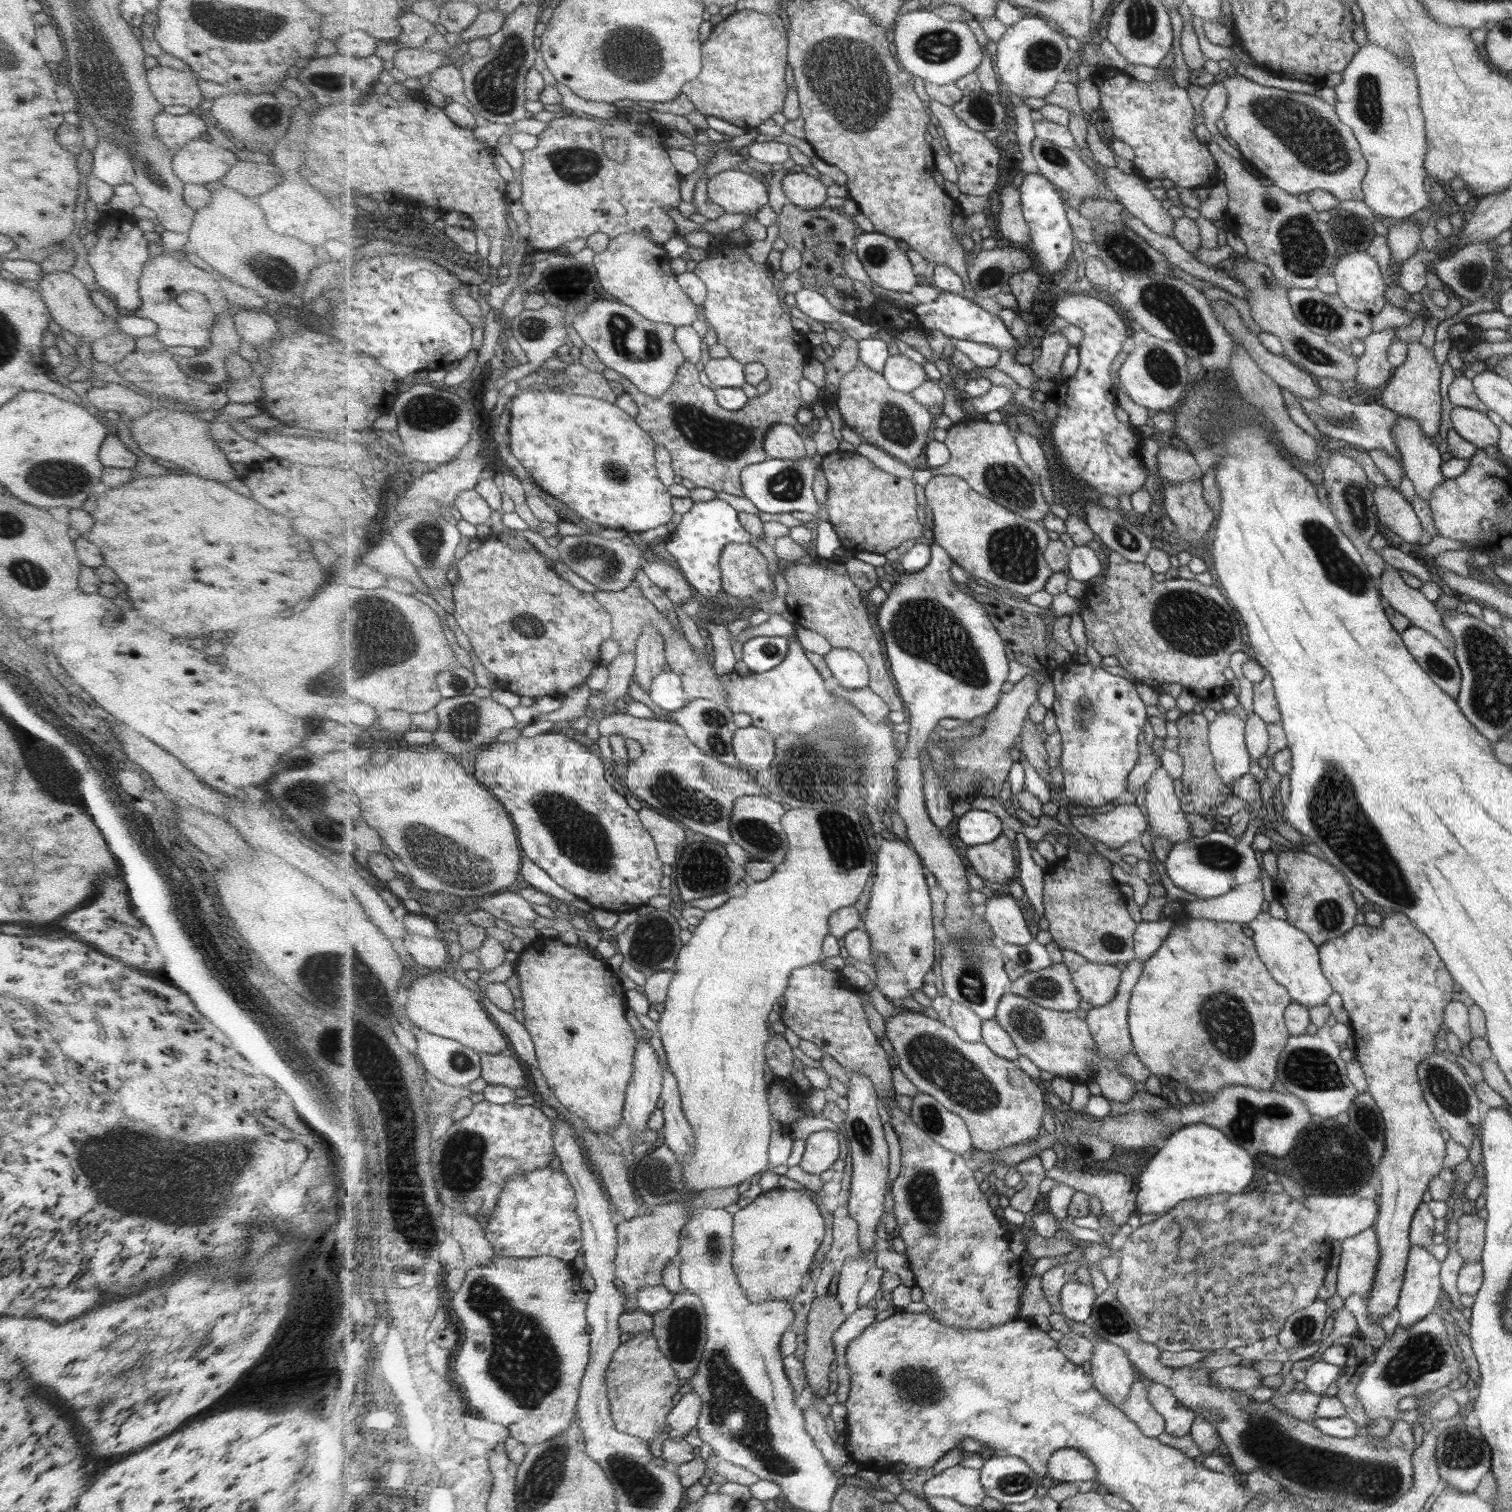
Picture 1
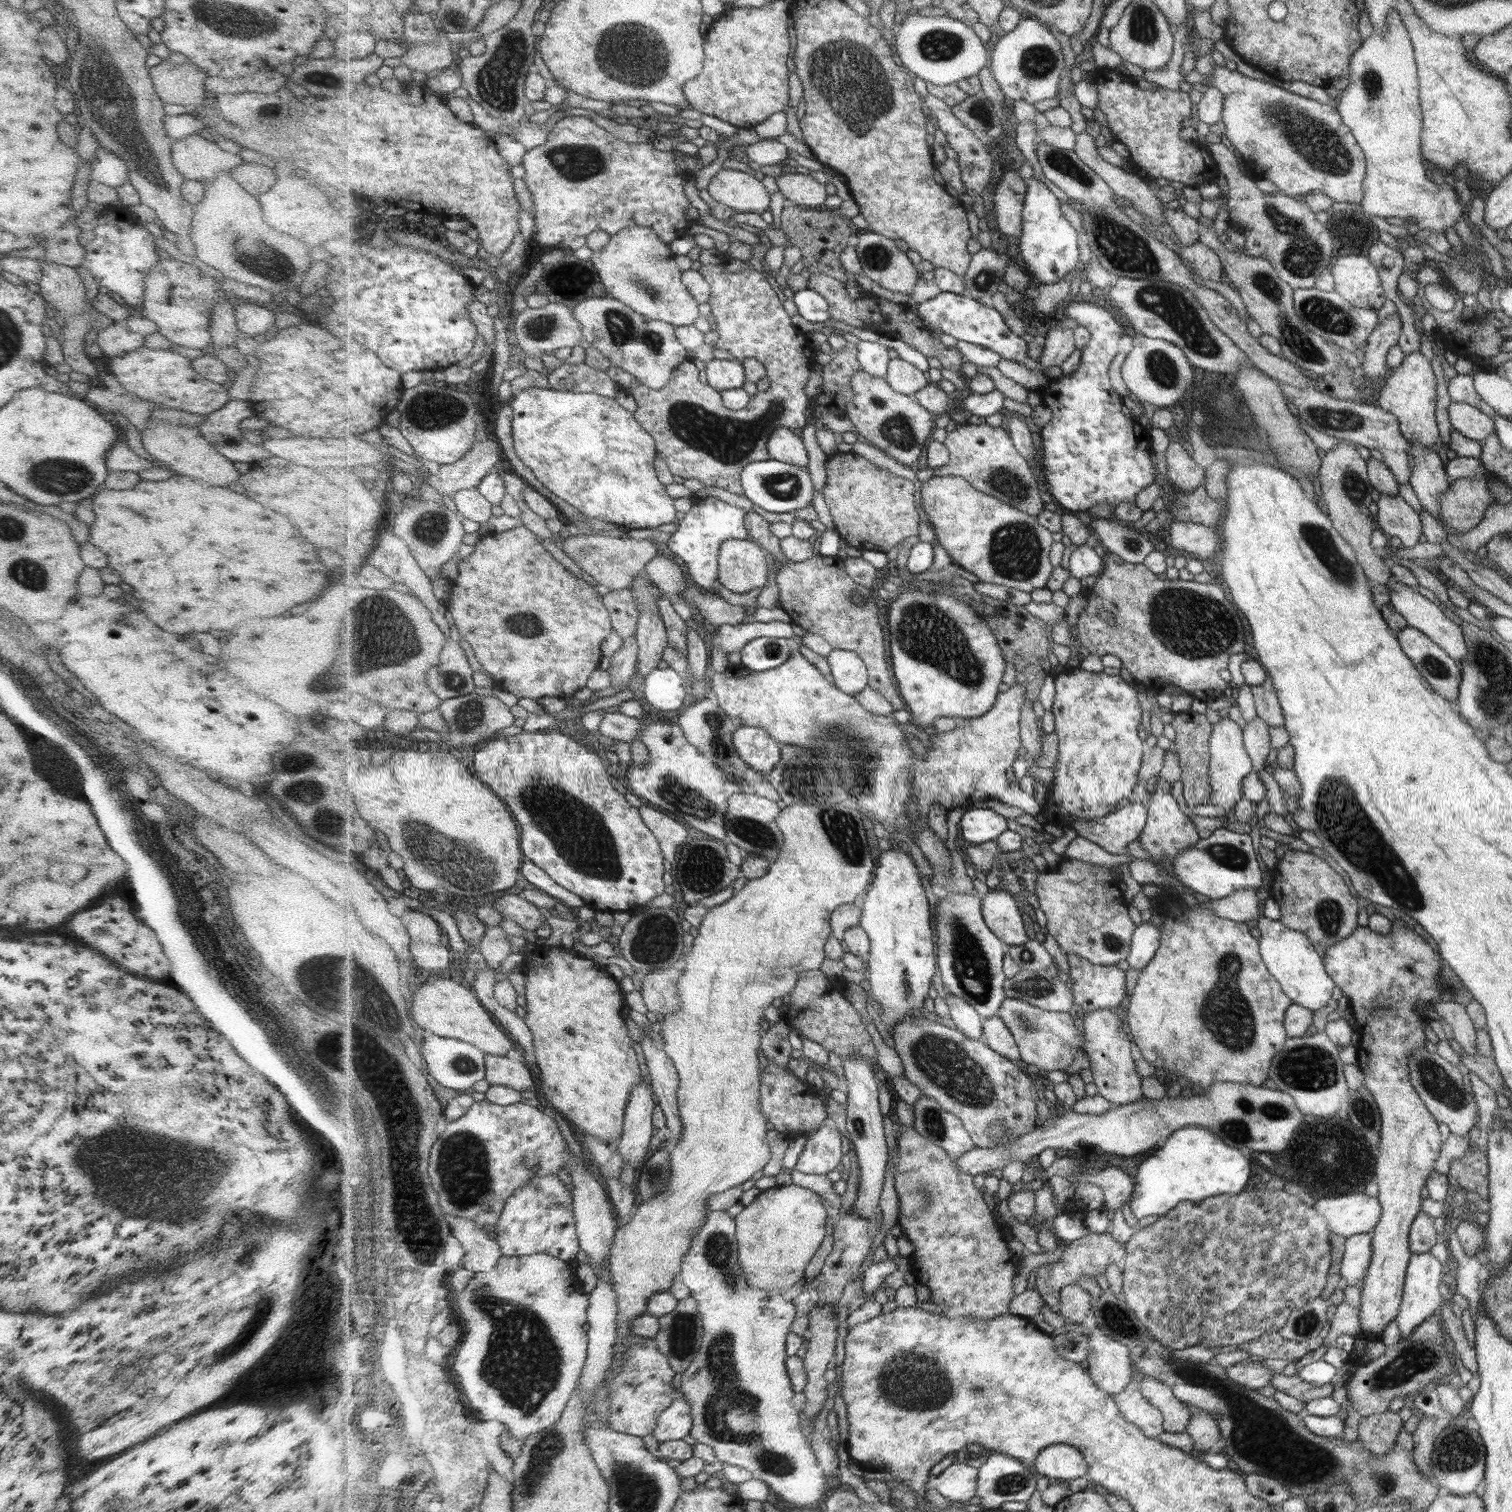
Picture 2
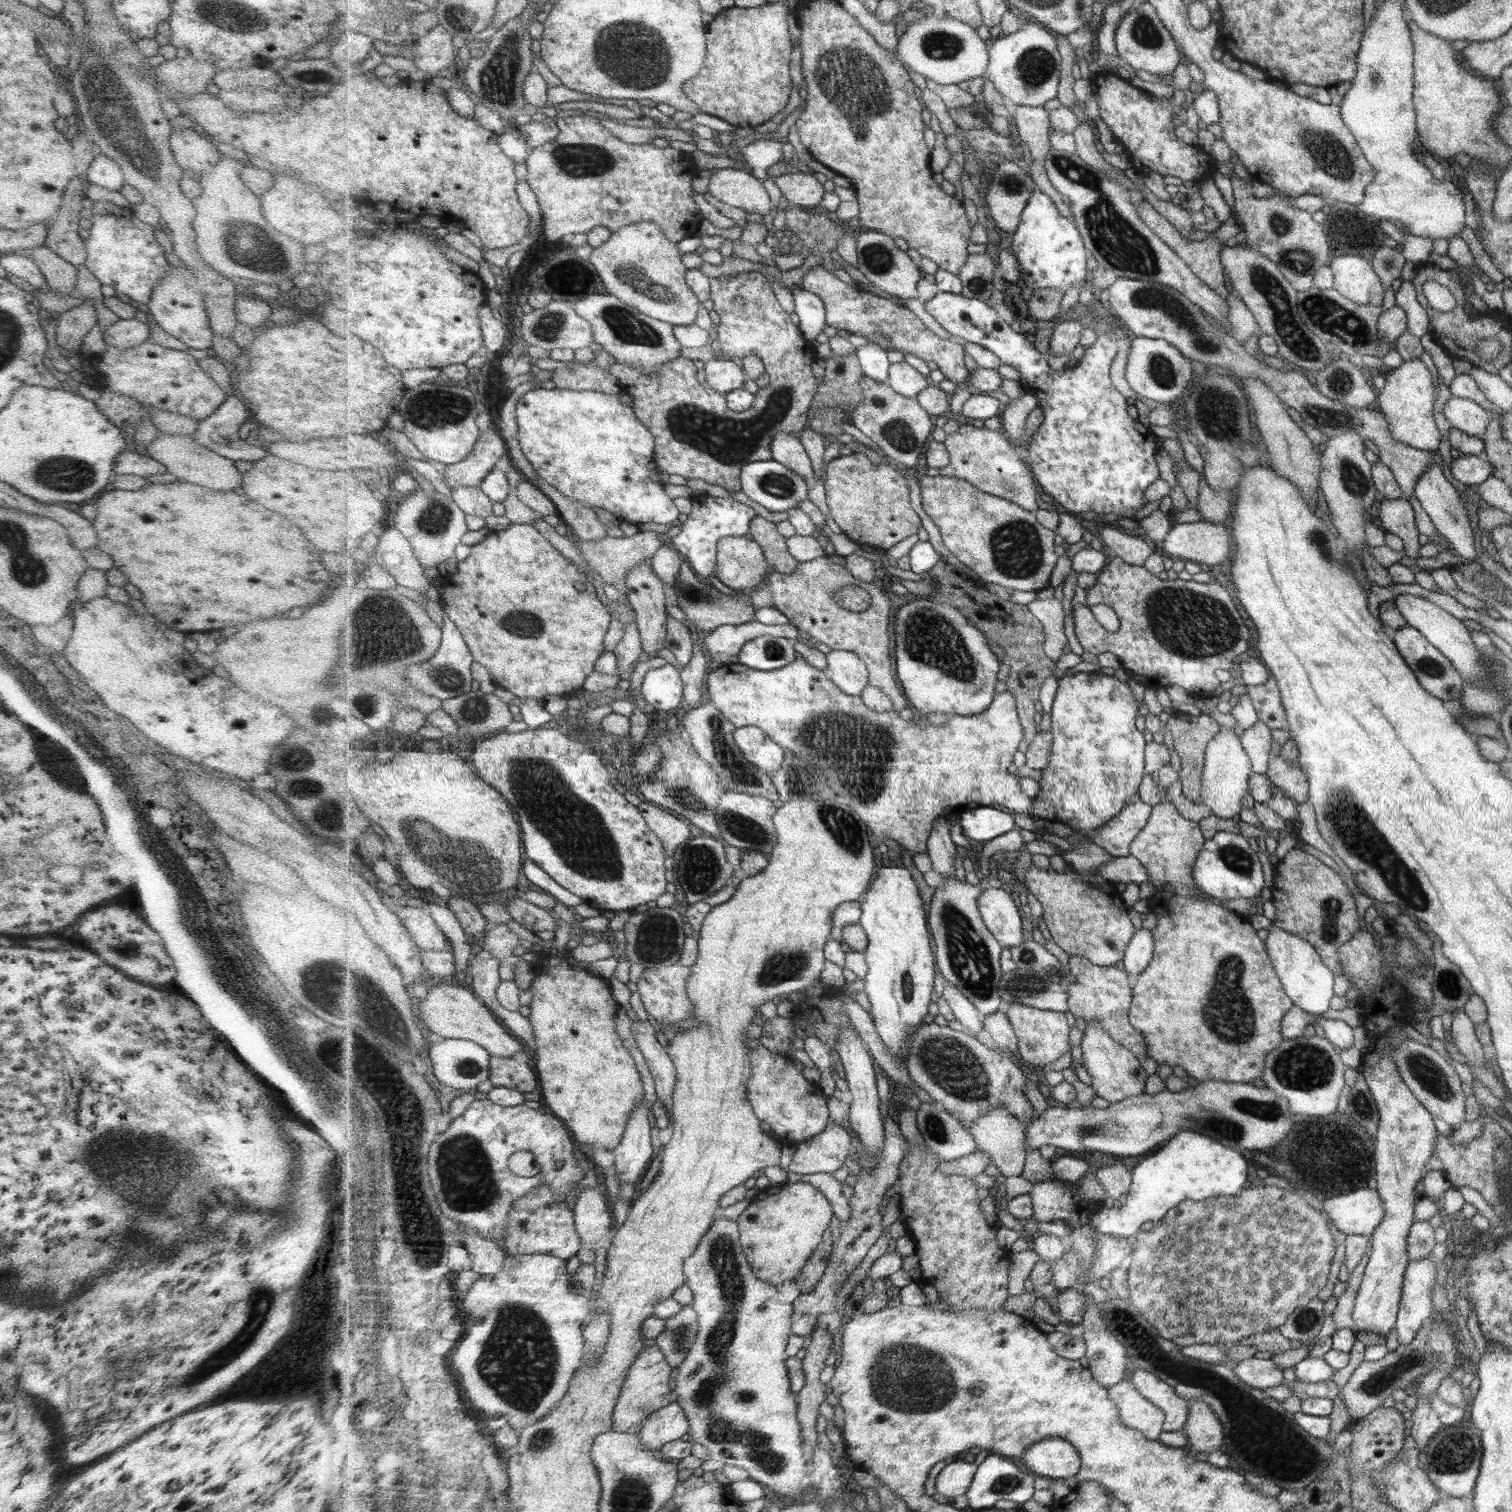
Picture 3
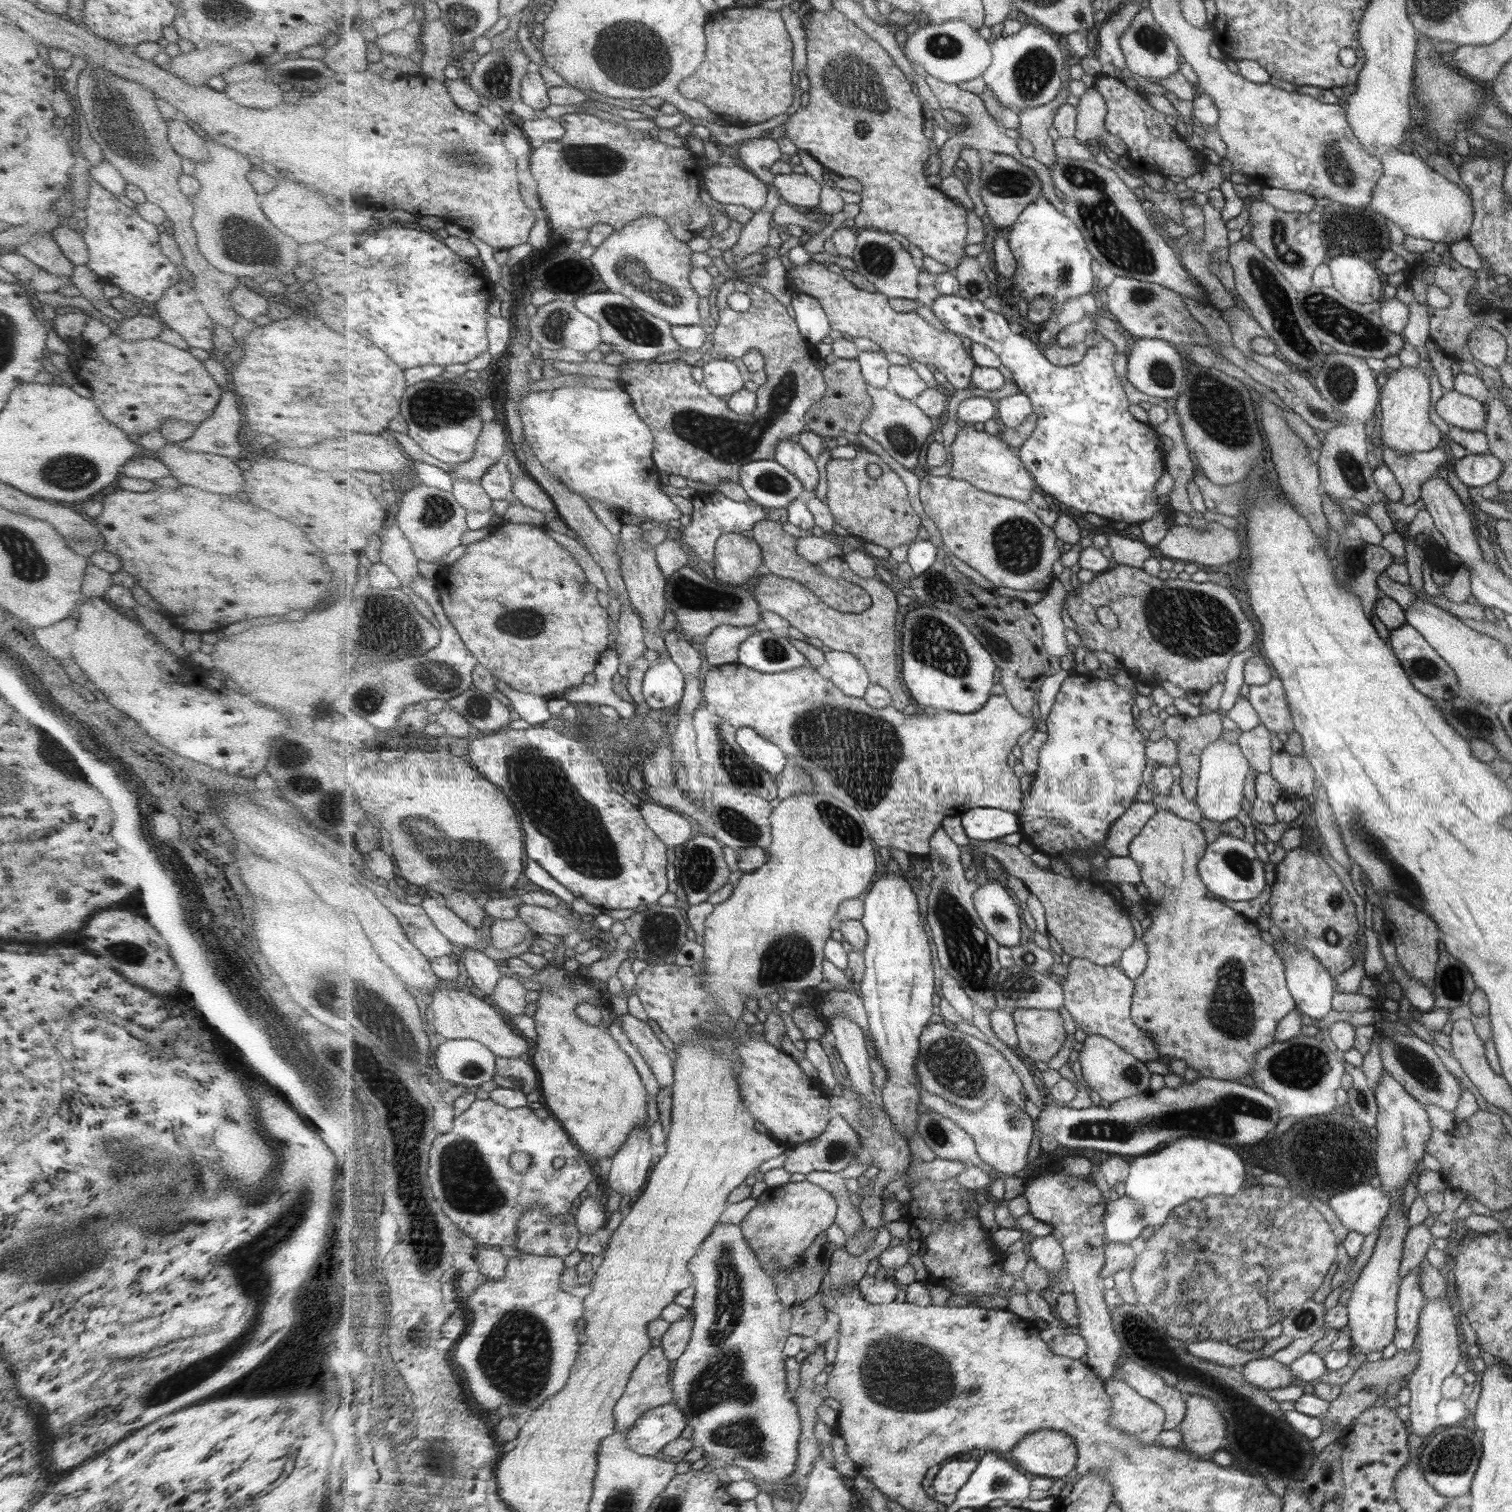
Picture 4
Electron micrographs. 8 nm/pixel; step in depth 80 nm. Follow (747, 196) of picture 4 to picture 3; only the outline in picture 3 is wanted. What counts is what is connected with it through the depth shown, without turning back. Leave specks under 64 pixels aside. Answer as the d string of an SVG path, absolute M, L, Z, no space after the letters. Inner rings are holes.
M728 167L714 171L709 181L709 194L718 201L743 209L745 212L755 212L760 215L772 214L774 212L774 204L772 199L769 198L769 192L763 186L763 180L757 178L752 172L747 173L745 168L735 169Z

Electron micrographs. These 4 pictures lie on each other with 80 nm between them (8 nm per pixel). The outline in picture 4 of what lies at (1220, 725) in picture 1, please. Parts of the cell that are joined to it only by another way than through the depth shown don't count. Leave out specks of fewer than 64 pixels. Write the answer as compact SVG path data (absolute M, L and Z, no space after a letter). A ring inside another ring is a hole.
M1223 737L1215 739L1205 746L1200 754L1200 769L1196 784L1195 804L1203 812L1203 817L1215 822L1225 822L1238 818L1243 802L1242 790L1245 777L1250 773L1248 760L1243 756L1237 743Z

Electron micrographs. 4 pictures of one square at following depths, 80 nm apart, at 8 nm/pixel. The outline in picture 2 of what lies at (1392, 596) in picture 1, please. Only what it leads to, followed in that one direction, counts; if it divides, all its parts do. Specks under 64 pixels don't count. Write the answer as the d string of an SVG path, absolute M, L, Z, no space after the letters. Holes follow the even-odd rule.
M1392 579L1387 580L1385 586L1389 589L1388 603L1400 614L1409 627L1422 631L1427 638L1430 638L1436 645L1439 645L1452 659L1457 662L1460 668L1460 662L1466 655L1466 646L1463 642L1462 631L1456 623L1449 621L1447 617L1439 610L1437 605L1426 600L1421 594L1411 588Z

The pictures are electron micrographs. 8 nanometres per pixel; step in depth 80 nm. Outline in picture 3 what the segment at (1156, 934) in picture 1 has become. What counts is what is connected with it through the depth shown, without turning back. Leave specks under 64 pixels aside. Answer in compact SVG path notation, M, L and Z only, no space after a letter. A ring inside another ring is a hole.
M1141 928L1127 948L1125 959L1123 960L1124 970L1132 979L1136 979L1145 972L1152 955L1153 940L1151 940L1151 931L1147 930L1147 928Z

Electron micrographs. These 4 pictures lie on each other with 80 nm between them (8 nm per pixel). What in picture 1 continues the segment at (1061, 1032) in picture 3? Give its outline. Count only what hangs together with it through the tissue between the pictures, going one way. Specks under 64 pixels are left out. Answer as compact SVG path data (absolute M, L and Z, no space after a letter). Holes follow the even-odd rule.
M1007 992L999 1002L996 1019L1014 1040L1020 1054L1032 1061L1041 1073L1072 1082L1095 1081L1102 1052L1088 1020L1079 1018L1077 1012L1047 1010L1029 998Z

